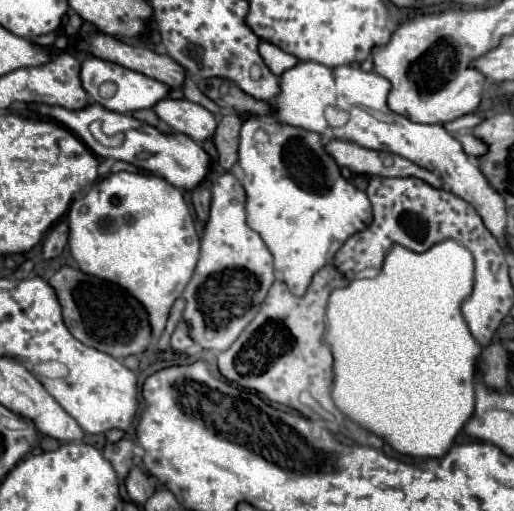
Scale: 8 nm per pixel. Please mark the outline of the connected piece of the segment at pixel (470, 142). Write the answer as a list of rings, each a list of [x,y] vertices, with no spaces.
[[[460,135],[458,141],[462,143],[464,151],[466,151],[468,155],[472,155],[472,157],[480,157],[480,155],[486,153],[486,145],[484,145],[480,139],[476,139],[474,135]]]

